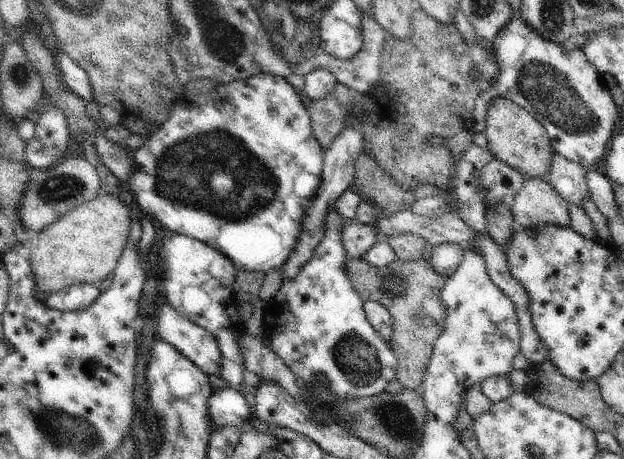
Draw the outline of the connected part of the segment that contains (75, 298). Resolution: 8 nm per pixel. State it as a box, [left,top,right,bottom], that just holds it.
[46,283,102,311]

